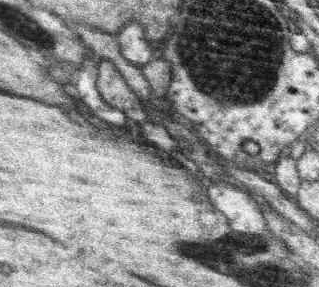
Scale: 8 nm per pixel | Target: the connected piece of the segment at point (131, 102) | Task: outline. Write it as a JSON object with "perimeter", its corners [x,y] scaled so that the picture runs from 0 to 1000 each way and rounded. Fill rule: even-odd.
{"perimeter":[[[326,206],[323,220],[313,230],[313,279],[307,289],[310,310],[323,321],[323,338],[332,345],[339,362],[364,376],[376,376],[395,390],[395,397],[414,418],[426,422],[429,429],[442,432],[445,425],[473,425],[489,429],[486,418],[461,422],[470,411],[461,390],[451,390],[445,362],[445,341],[433,338],[420,317],[411,310],[411,296],[398,282],[395,268],[386,261],[386,251],[373,240],[370,226],[361,213],[345,206]]]}

